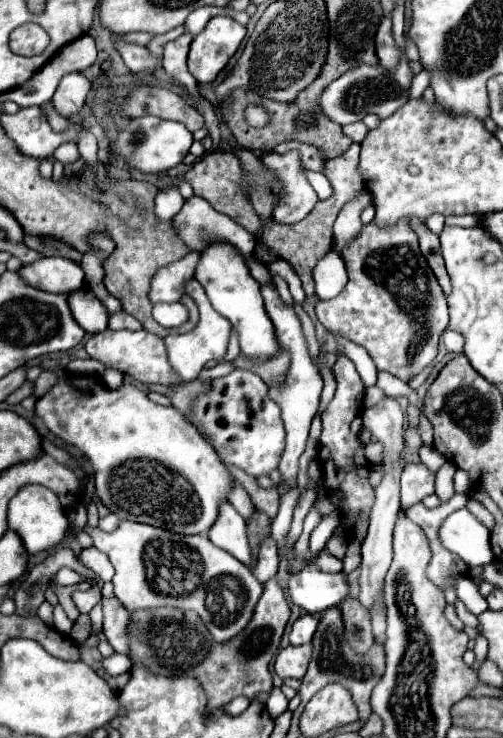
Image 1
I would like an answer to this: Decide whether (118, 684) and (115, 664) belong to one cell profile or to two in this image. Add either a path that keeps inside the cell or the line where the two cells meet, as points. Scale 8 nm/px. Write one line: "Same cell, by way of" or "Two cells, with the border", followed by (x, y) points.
Two cells, with the border (102, 667), (103, 670), (105, 670), (105, 672), (109, 676), (114, 677), (130, 672)

